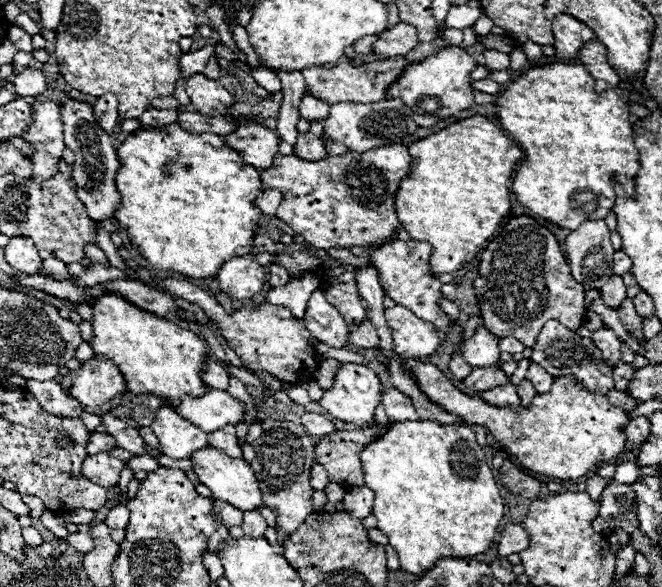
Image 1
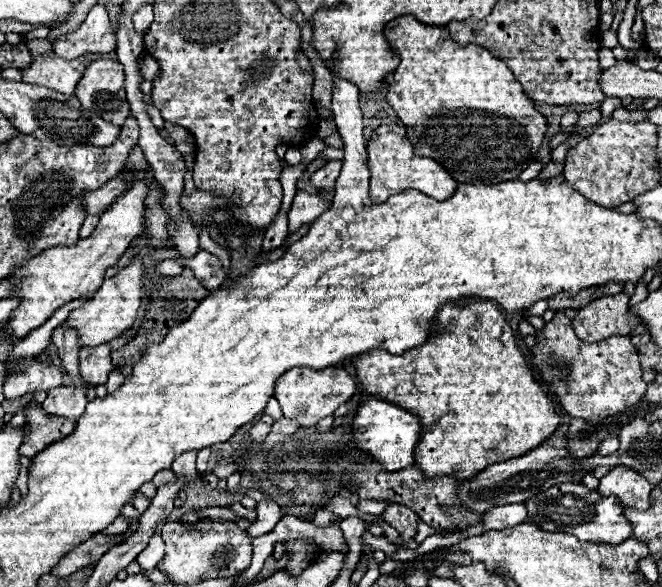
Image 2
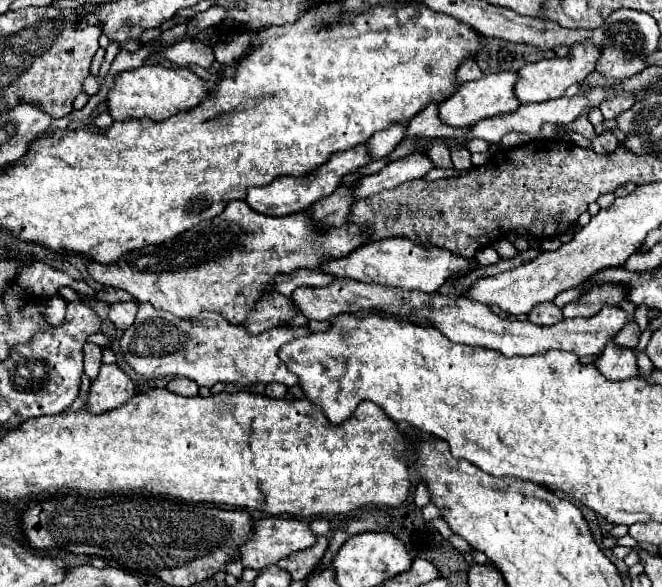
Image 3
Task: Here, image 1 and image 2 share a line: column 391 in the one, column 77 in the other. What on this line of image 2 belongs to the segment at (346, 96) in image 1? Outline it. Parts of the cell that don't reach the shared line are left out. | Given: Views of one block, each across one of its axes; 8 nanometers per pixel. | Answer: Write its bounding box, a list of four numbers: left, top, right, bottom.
[24,58,84,94]

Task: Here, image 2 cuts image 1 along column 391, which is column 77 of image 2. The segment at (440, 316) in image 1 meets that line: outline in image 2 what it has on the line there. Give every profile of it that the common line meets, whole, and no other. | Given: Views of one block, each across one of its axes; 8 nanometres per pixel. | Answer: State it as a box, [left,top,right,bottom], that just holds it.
[6,180,150,338]

